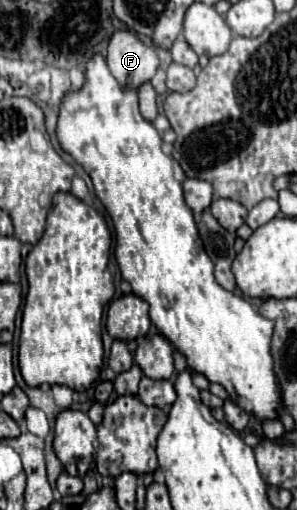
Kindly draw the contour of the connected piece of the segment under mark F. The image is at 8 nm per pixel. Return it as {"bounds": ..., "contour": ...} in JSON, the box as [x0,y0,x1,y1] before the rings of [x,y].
{"bounds":[106,31,158,89],"contour":[[[118,31],[110,39],[106,63],[120,87],[140,89],[154,77],[158,69],[158,55],[134,33]]]}

